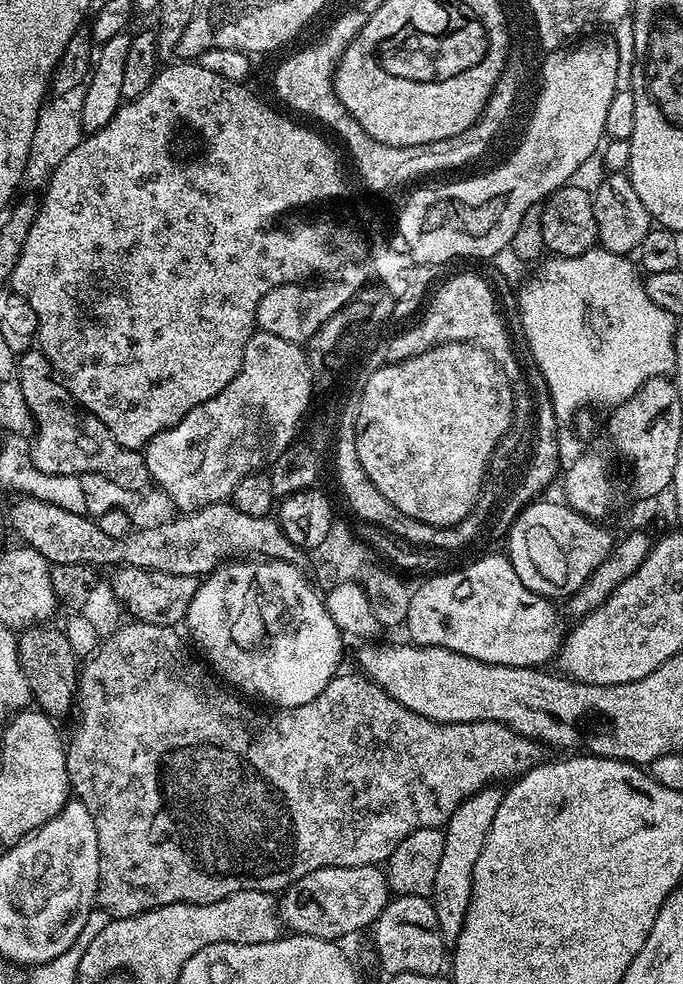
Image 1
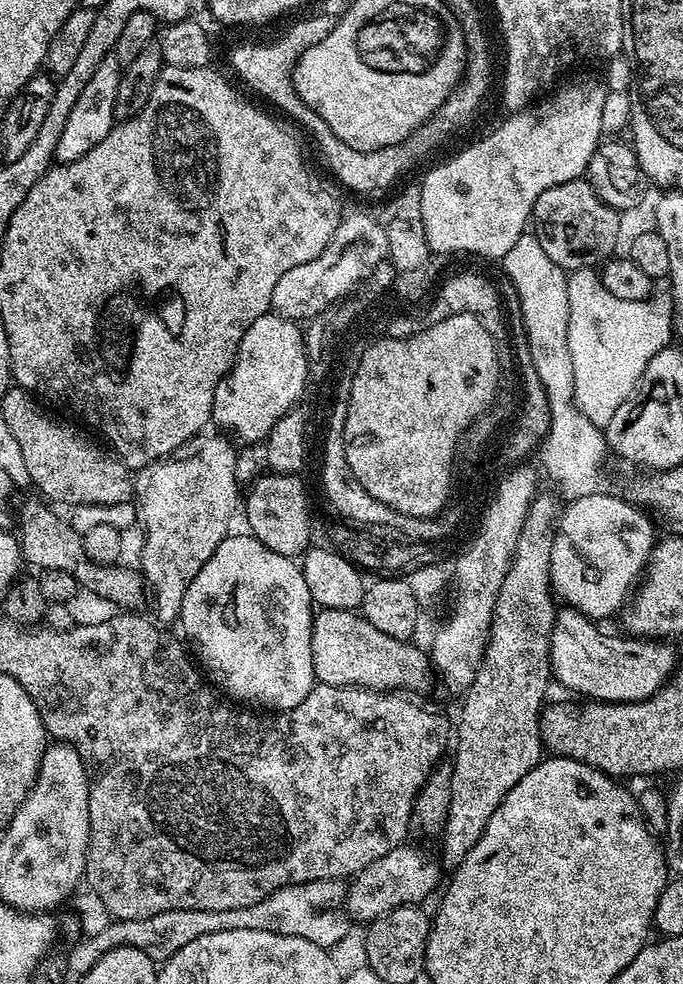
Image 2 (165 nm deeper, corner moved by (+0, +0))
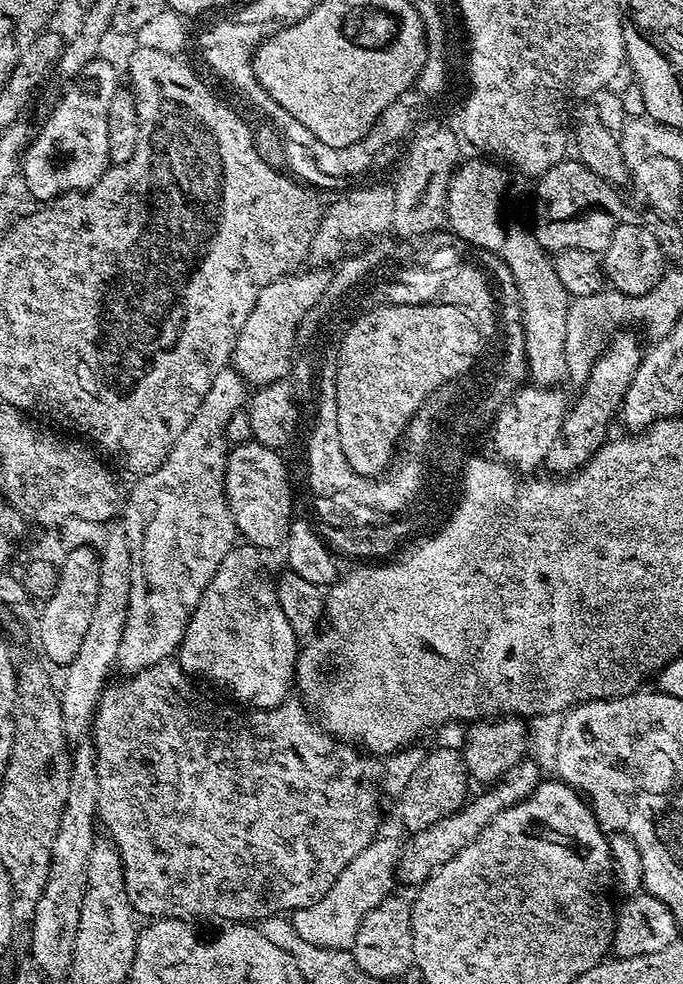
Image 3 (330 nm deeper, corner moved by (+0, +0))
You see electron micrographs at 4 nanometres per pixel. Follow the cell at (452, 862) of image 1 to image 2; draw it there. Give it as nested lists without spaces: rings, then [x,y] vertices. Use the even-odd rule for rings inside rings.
[[[537,495],[528,508],[526,522],[522,522],[522,534],[518,534],[512,565],[493,608],[488,645],[474,682],[463,697],[465,700],[460,708],[460,721],[454,724],[456,760],[451,761],[450,814],[446,818],[444,834],[438,840],[438,856],[443,867],[448,870],[455,870],[464,861],[466,854],[474,850],[478,838],[482,838],[482,830],[486,830],[486,822],[494,818],[494,810],[498,810],[502,798],[506,798],[506,794],[510,794],[519,780],[526,778],[528,771],[542,759],[540,714],[546,704],[544,695],[548,692],[548,680],[550,684],[553,679],[548,645],[552,623],[558,611],[557,605],[552,605],[552,547],[556,537],[556,523],[562,512],[561,505],[556,505],[557,497],[552,496]]]

